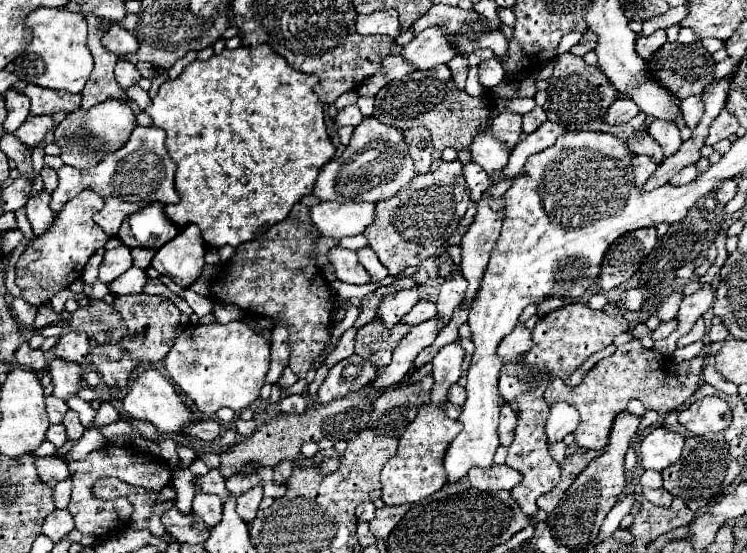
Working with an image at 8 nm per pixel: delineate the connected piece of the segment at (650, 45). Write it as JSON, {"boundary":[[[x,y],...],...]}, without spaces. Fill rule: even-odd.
{"boundary":[[[659,30],[651,36],[639,36],[637,38],[637,52],[639,52],[641,58],[651,58],[665,42],[667,42],[665,30]]]}

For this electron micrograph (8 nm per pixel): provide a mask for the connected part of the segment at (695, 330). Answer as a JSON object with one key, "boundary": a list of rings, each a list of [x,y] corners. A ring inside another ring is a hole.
{"boundary":[[[699,318],[699,320],[695,322],[695,326],[691,328],[691,332],[679,338],[677,346],[679,346],[679,348],[683,348],[683,346],[687,346],[689,342],[695,342],[695,340],[703,340],[703,336],[705,336],[705,320],[703,320],[703,318]]]}

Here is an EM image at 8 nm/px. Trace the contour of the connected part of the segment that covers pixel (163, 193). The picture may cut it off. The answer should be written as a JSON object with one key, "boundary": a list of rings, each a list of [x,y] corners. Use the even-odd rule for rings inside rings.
{"boundary":[[[137,126],[131,134],[131,140],[115,152],[115,156],[107,156],[101,164],[87,168],[87,170],[75,170],[71,166],[63,166],[59,174],[59,186],[51,194],[51,208],[55,214],[63,210],[67,200],[77,196],[83,190],[97,192],[105,208],[95,214],[95,222],[105,230],[107,236],[117,236],[119,226],[125,216],[135,214],[137,210],[145,208],[149,202],[163,202],[163,204],[175,204],[179,200],[179,194],[175,190],[175,162],[171,160],[167,148],[165,148],[165,132],[157,126]]]}

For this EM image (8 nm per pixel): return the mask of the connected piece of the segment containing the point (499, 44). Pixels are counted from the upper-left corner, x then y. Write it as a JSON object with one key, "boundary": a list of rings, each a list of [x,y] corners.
{"boundary":[[[433,6],[425,16],[421,16],[413,26],[413,34],[423,32],[429,26],[439,26],[447,32],[449,42],[457,48],[463,44],[463,56],[479,48],[491,48],[495,56],[507,52],[507,38],[499,28],[491,28],[487,20],[475,10],[461,10],[459,6]]]}

